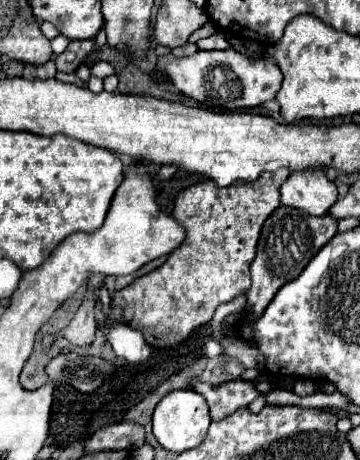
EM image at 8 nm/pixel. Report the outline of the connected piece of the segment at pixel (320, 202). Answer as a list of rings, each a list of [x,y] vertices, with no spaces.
[[[292,171],[292,175],[280,187],[282,205],[300,209],[308,215],[326,215],[336,199],[336,185],[326,177],[324,171]]]

